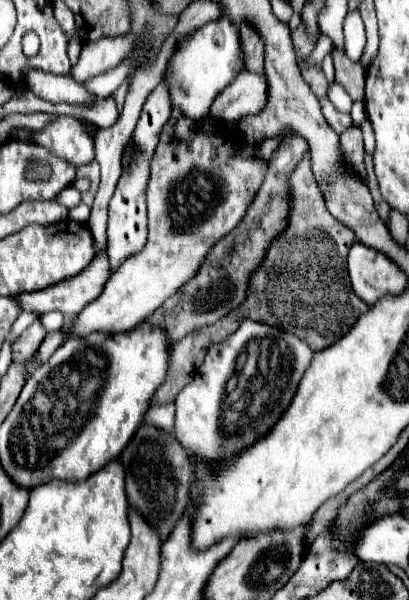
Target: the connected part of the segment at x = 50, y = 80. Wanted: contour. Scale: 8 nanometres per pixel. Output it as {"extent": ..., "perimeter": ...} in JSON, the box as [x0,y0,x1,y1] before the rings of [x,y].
{"extent":[24,68,96,104],"perimeter":[[[26,68],[24,70],[24,78],[28,82],[28,88],[50,102],[72,102],[78,104],[80,100],[90,102],[96,94],[88,92],[82,84],[74,82],[70,76],[56,76],[56,74],[48,74],[42,70],[34,70],[34,68]]]}

